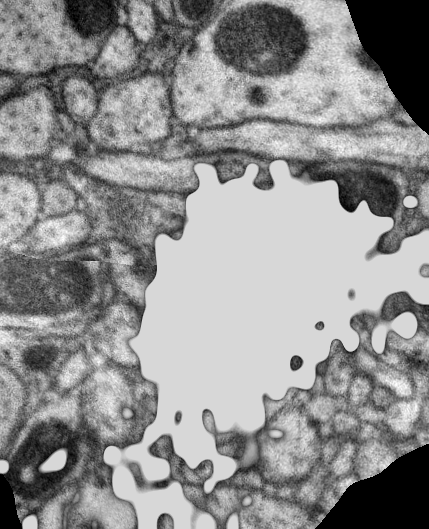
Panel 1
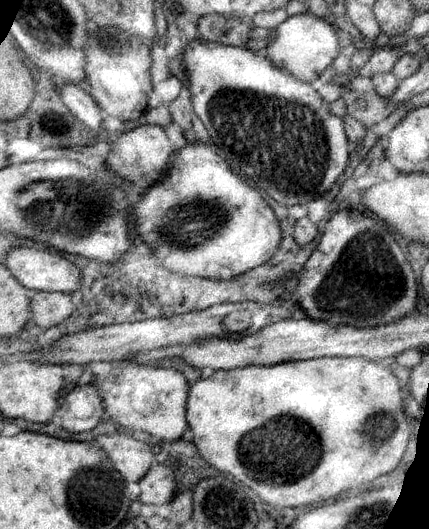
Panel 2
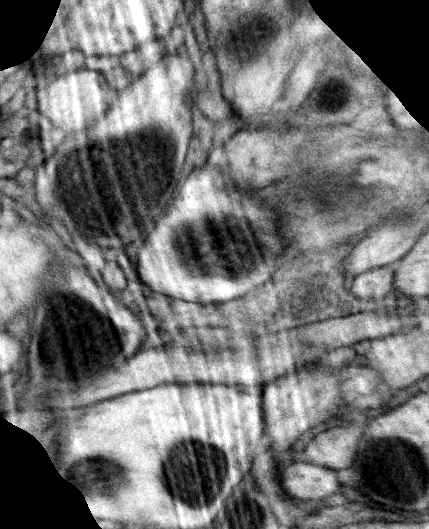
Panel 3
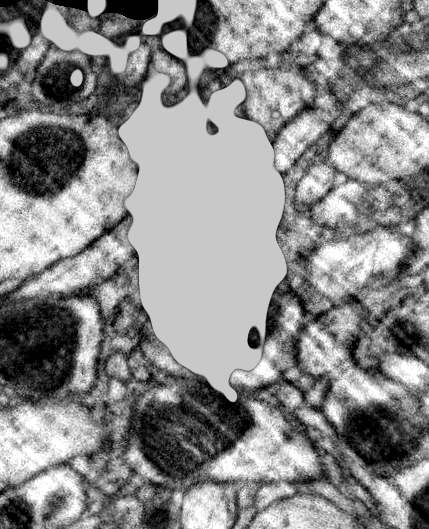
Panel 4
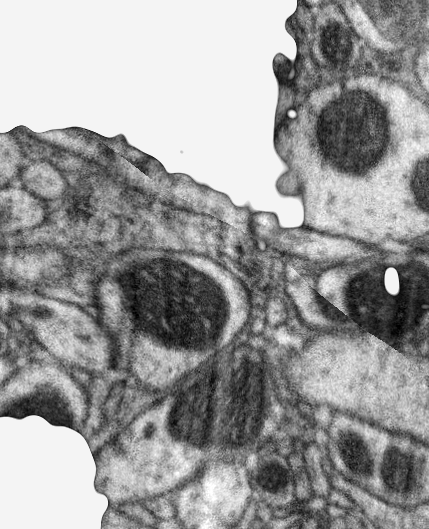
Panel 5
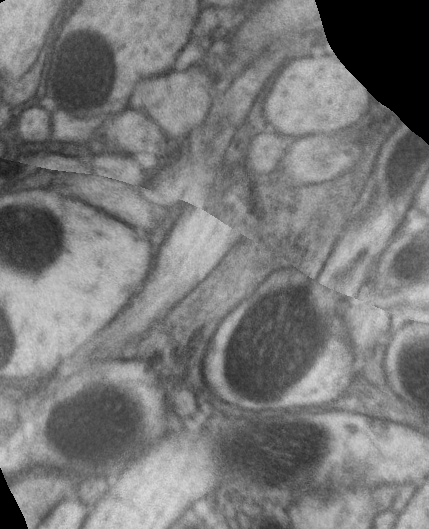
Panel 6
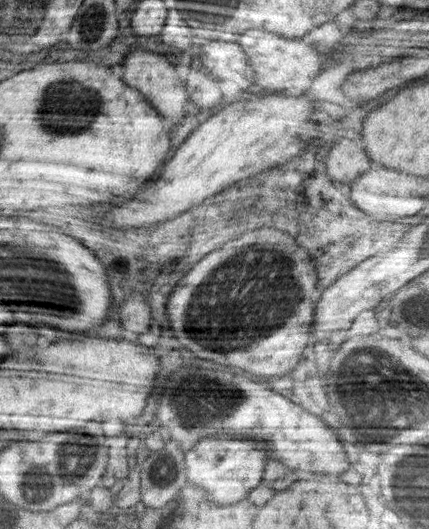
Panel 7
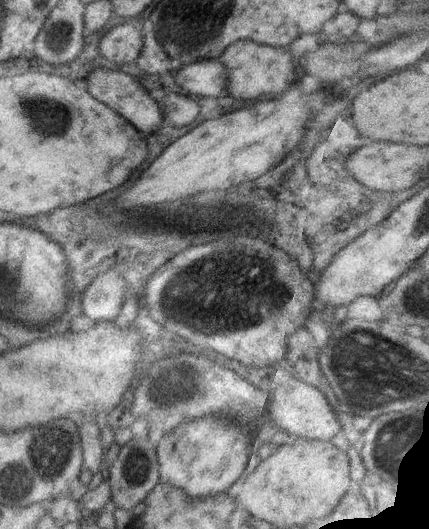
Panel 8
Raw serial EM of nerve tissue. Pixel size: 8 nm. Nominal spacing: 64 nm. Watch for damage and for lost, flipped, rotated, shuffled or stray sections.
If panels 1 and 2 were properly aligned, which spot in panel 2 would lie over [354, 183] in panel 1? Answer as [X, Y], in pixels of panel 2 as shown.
[357, 297]

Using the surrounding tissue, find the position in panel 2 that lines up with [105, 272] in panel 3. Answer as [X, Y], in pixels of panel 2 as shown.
[312, 228]

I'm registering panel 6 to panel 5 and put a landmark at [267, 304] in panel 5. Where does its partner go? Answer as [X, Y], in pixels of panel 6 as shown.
[189, 394]

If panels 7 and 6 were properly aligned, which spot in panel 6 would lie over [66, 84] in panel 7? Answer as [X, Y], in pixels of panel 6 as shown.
[7, 217]

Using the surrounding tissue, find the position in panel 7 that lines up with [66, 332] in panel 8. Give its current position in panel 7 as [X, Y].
[101, 334]

